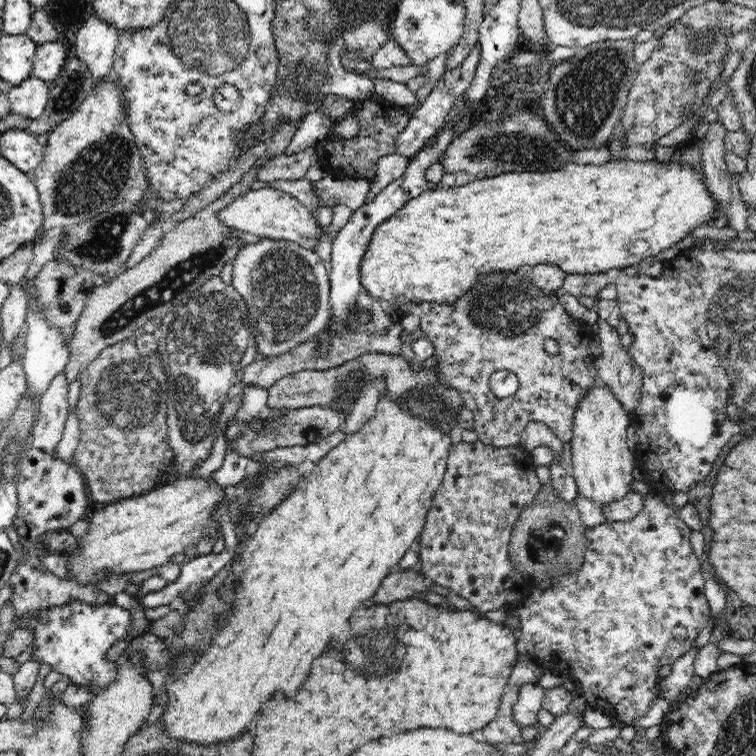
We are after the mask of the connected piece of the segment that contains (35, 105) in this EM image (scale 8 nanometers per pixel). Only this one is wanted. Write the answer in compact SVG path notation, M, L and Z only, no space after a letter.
M31 76L24 83L10 90L11 116L22 116L28 119L38 118L49 102L51 85Z

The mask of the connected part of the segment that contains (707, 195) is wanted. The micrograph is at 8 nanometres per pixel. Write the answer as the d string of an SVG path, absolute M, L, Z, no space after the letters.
M632 160L608 161L603 166L594 164L579 165L569 163L562 169L554 169L549 172L508 172L500 173L498 176L486 177L484 179L467 183L459 187L428 189L420 196L409 200L395 215L389 216L376 228L367 251L364 253L360 263L360 276L362 286L368 294L388 306L391 313L397 319L402 315L401 311L394 307L394 303L400 296L406 298L406 302L417 301L454 302L463 296L470 288L478 284L480 276L492 272L515 272L522 266L534 267L536 264L555 264L568 274L600 274L612 273L632 264L638 264L648 256L656 256L663 250L672 248L676 242L680 242L691 230L702 223L708 223L711 216L719 211L719 203L711 196L710 189L706 187L703 180L703 168L701 172L694 168L684 168L678 164L658 164L658 162L632 162Z

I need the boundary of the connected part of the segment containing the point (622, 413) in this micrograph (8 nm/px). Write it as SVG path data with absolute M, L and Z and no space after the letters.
M588 388L576 404L572 418L572 438L569 461L573 464L579 493L598 505L610 505L623 500L632 489L634 478L634 454L626 440L626 426L629 425L628 411L611 388Z

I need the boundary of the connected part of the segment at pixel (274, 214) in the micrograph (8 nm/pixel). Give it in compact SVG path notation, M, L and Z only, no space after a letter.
M272 187L250 190L234 198L226 208L218 212L220 223L242 232L250 232L259 238L286 240L313 249L318 243L320 225L316 214L308 210L298 199Z

